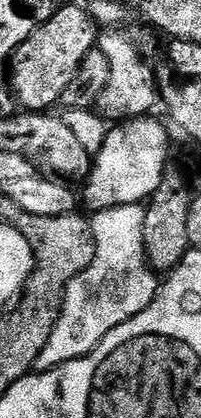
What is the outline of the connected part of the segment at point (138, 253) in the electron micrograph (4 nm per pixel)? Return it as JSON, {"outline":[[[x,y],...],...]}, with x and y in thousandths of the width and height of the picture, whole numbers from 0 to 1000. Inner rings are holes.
{"outline":[[[716,488],[572,493],[458,512],[478,620],[353,677],[323,699],[294,773],[194,849],[179,890],[229,892],[313,868],[433,852],[572,782],[632,773],[781,711],[791,663],[721,605]]]}

